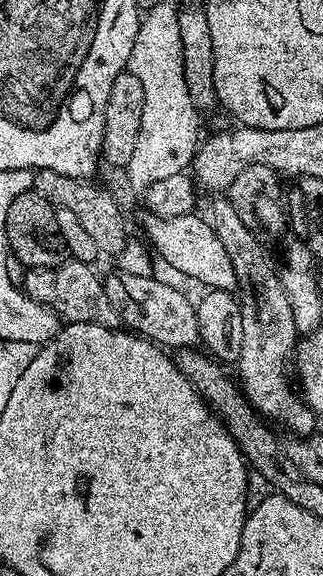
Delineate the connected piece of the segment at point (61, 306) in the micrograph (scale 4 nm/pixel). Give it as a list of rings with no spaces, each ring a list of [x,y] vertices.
[[[68,259],[57,267],[27,269],[21,288],[34,301],[41,303],[47,309],[52,309],[59,317],[60,322],[68,325],[97,323],[114,329],[117,325],[117,318],[111,308],[105,307],[107,296],[103,290],[100,274],[95,274],[95,271],[92,266],[85,264],[84,261]]]

